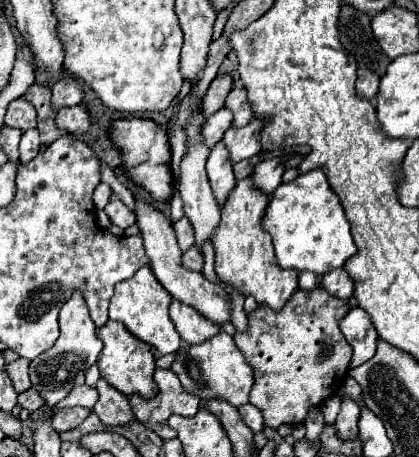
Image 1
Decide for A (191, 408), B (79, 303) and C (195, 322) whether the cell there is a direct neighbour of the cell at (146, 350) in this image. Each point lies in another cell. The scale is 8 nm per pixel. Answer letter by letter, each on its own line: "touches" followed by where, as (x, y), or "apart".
A: touches (154, 382)
B: touches (102, 343)
C: apart

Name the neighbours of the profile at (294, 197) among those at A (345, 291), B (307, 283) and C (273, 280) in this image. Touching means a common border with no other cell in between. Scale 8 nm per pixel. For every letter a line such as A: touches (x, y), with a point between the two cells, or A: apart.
A: touches (331, 270)
B: touches (309, 271)
C: touches (271, 240)

